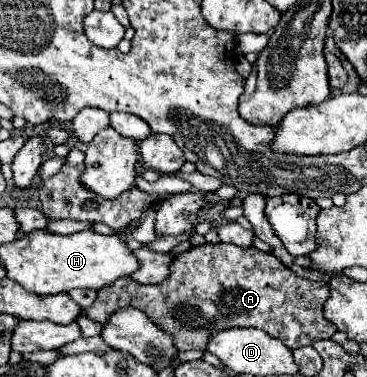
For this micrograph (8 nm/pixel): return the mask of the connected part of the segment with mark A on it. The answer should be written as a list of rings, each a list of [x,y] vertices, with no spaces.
[[[204,243],[198,247],[192,247],[186,253],[180,253],[172,261],[172,275],[158,283],[158,285],[140,285],[132,277],[120,277],[114,285],[100,289],[96,301],[90,307],[84,307],[80,315],[90,317],[92,321],[106,323],[112,313],[134,307],[146,313],[160,329],[166,329],[174,337],[174,345],[180,351],[188,349],[200,349],[206,351],[206,337],[210,333],[228,329],[232,325],[256,325],[262,331],[266,331],[270,337],[280,339],[288,349],[298,349],[304,345],[312,345],[316,339],[330,339],[336,329],[334,325],[324,317],[324,303],[330,297],[330,287],[324,283],[312,283],[308,279],[298,277],[292,269],[282,265],[272,253],[262,253],[256,247],[250,249],[238,249],[236,245],[226,243]]]

